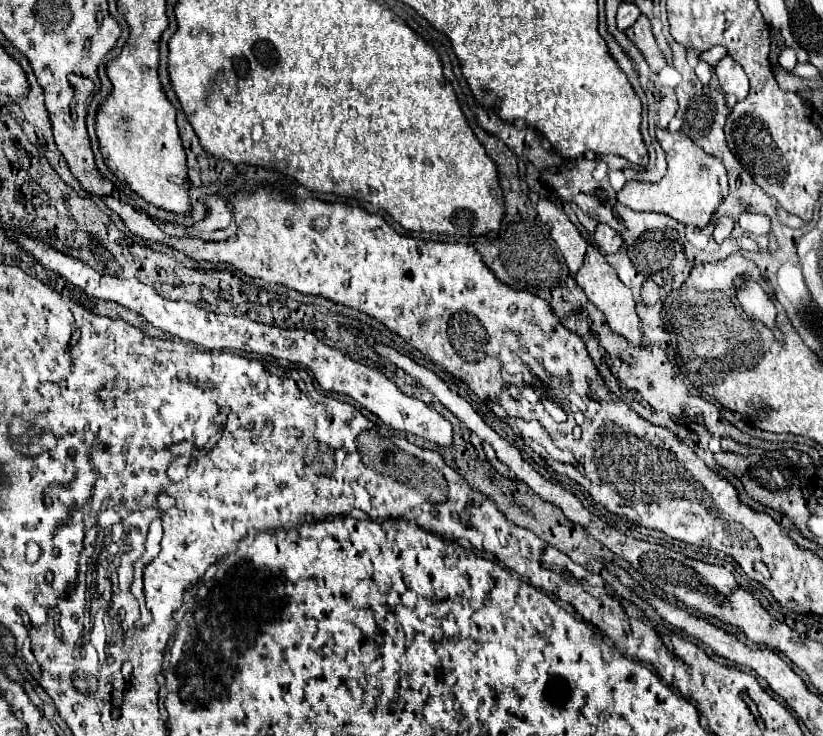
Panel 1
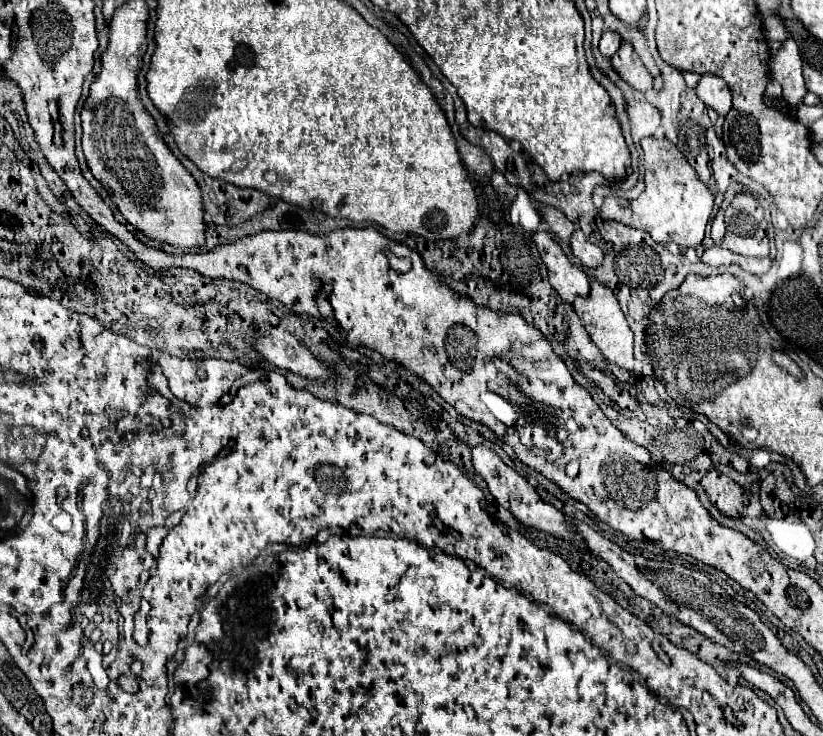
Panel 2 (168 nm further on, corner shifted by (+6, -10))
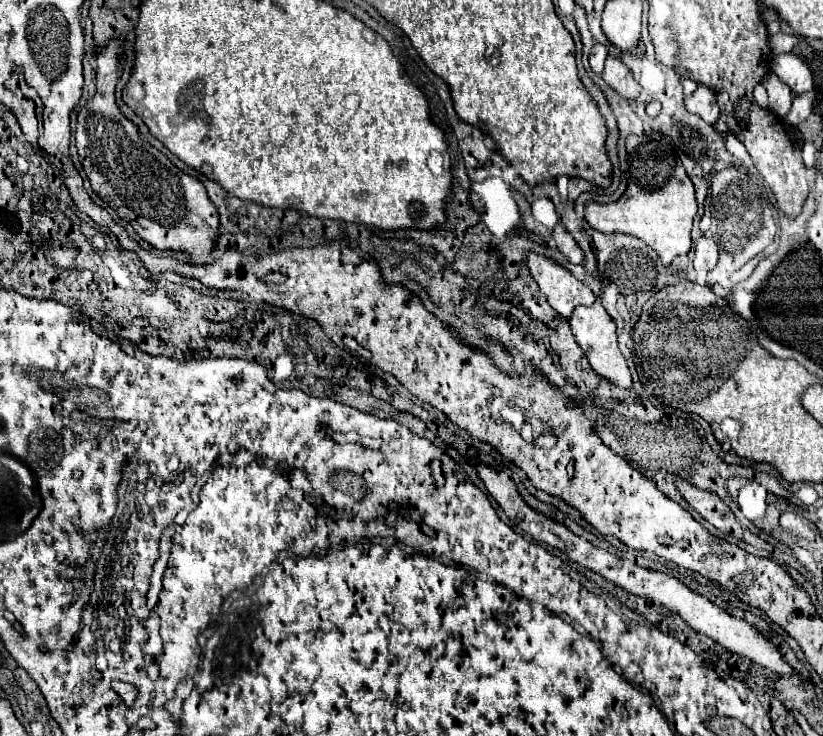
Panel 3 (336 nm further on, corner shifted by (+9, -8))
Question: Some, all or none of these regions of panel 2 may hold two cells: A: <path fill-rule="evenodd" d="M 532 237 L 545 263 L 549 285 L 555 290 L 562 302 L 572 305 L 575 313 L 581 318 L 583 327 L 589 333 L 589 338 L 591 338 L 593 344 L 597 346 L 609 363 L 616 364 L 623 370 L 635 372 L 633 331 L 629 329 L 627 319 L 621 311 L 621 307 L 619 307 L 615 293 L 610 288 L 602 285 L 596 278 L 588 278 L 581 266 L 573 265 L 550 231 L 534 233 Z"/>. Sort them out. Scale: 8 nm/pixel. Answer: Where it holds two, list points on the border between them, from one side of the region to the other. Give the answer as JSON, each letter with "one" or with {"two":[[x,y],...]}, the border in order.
{"A":{"two":[[589,278],[589,293],[585,297],[578,296],[572,304]]}}

